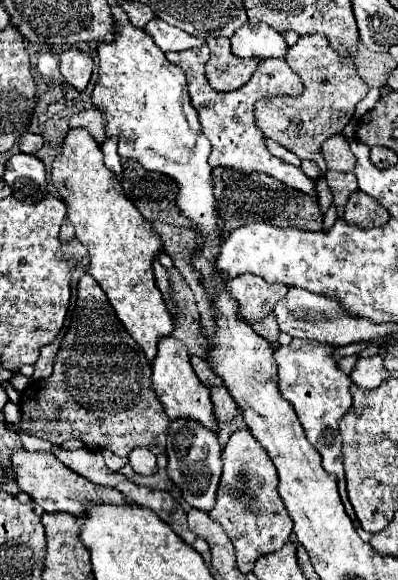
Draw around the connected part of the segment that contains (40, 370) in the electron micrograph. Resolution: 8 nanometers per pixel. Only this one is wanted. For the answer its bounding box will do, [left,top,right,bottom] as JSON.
[32,341,60,379]

